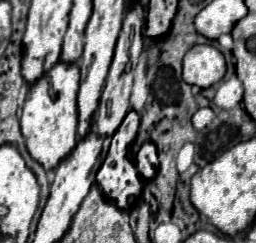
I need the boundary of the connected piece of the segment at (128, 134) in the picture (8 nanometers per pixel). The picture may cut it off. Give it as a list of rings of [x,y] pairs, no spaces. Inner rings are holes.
[[[130,110],[126,114],[126,118],[122,120],[120,128],[114,132],[108,154],[106,154],[100,170],[96,172],[96,182],[102,188],[102,192],[106,192],[106,196],[110,200],[114,200],[118,204],[118,208],[122,208],[122,210],[132,210],[142,196],[142,178],[138,176],[138,170],[134,166],[134,156],[132,156],[132,142],[136,138],[138,126],[140,126],[140,116],[136,110]]]

